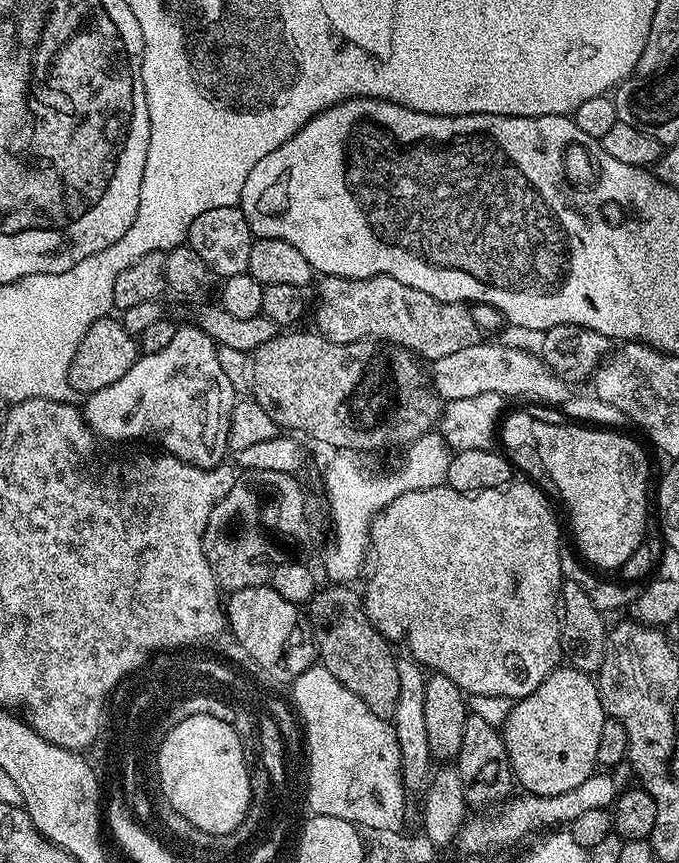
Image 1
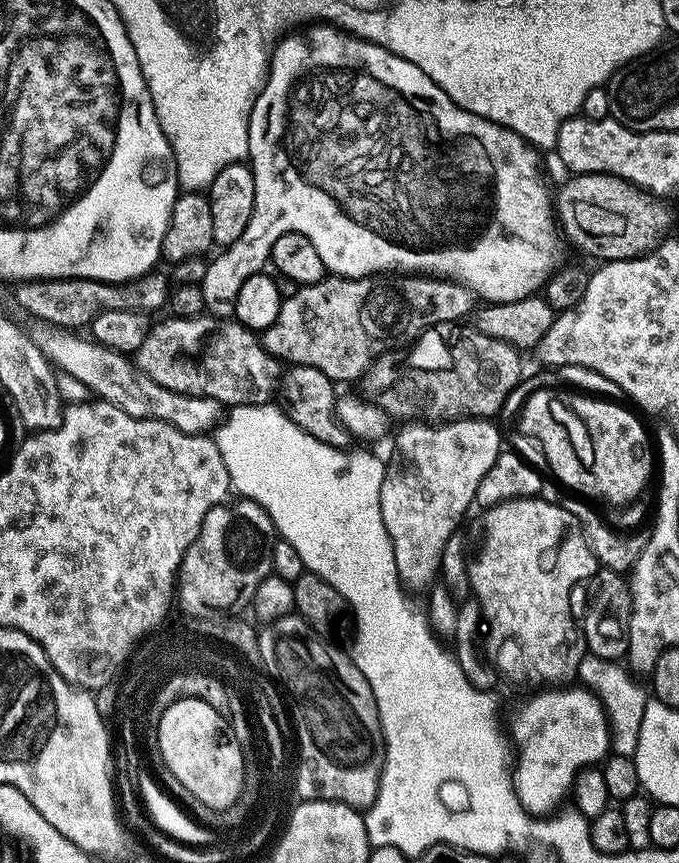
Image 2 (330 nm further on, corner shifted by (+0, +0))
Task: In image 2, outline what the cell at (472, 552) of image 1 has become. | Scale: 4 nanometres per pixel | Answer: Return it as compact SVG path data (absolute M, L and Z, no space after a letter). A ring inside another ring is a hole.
M544 499L507 500L487 509L483 513L484 537L480 549L468 561L471 595L480 605L480 615L486 625L488 659L503 679L505 676L512 684L529 684L536 689L577 679L585 653L572 652L582 640L577 617L576 620L572 617L572 591L583 580L591 581L598 571L594 554L574 514L564 511L559 503L551 504Z

